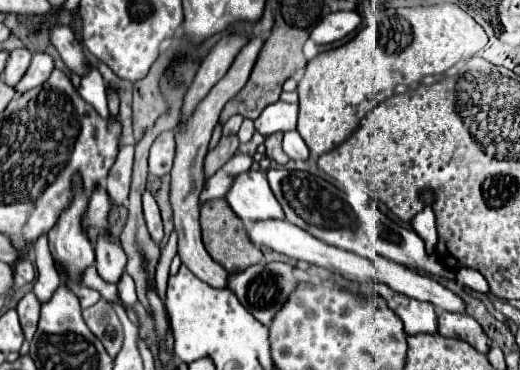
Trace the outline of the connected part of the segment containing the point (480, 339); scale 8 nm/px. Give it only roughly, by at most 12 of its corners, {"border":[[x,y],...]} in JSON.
{"border":[[440,313],[438,333],[488,353],[492,341],[464,313]]}

